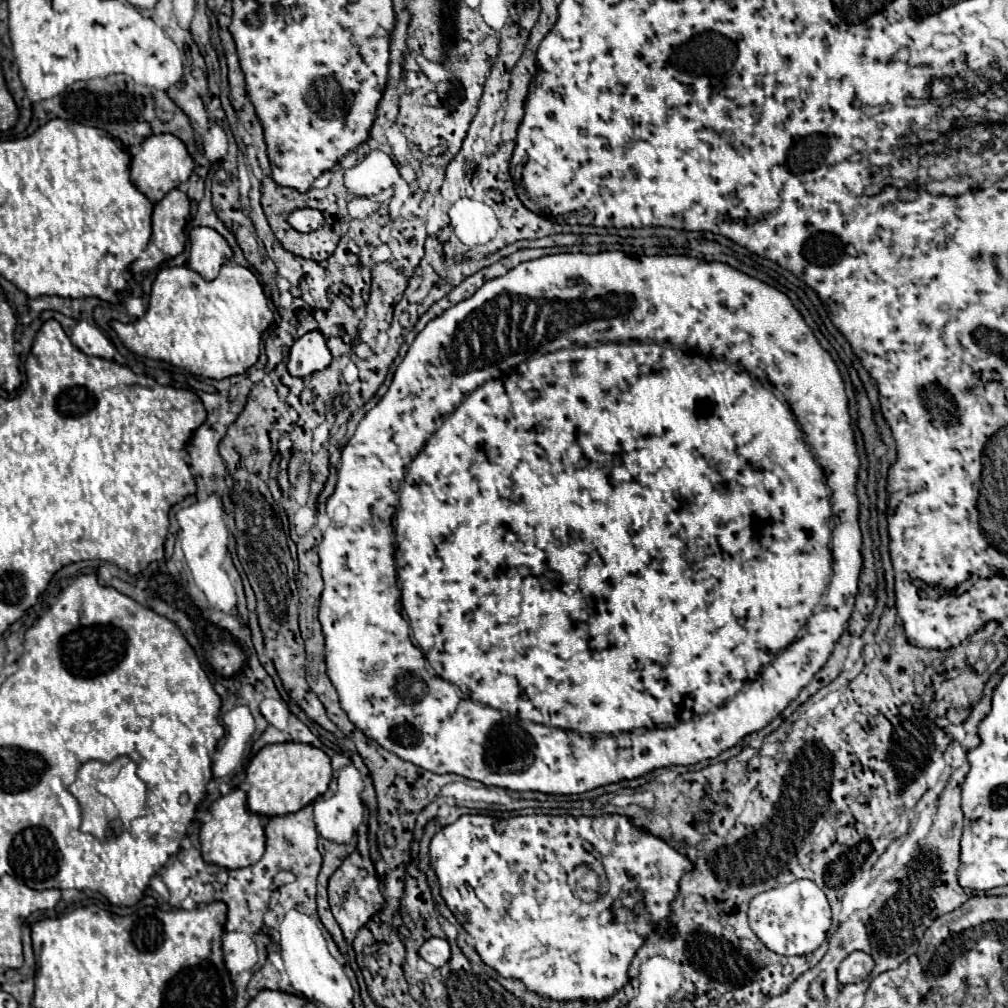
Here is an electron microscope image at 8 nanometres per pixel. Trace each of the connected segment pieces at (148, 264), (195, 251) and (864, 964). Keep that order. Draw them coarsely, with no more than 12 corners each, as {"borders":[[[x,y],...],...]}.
{"borders":[[[189,199],[155,203],[149,243],[129,266],[150,271],[185,249]],[[211,227],[189,231],[187,267],[207,281],[233,257]],[[855,951],[841,963],[841,983],[867,979],[875,961]]]}

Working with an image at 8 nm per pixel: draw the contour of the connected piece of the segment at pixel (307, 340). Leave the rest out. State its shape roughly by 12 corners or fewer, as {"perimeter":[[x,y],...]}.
{"perimeter":[[317,329],[299,337],[289,353],[293,377],[325,369],[331,353]]}

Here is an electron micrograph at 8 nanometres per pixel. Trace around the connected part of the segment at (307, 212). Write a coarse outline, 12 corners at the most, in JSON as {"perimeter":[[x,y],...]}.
{"perimeter":[[295,209],[289,225],[297,231],[315,231],[323,225],[317,209]]}

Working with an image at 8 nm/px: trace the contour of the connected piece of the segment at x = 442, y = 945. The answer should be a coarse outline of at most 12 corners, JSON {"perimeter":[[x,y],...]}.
{"perimeter":[[427,939],[419,957],[435,967],[451,957],[447,939]]}

